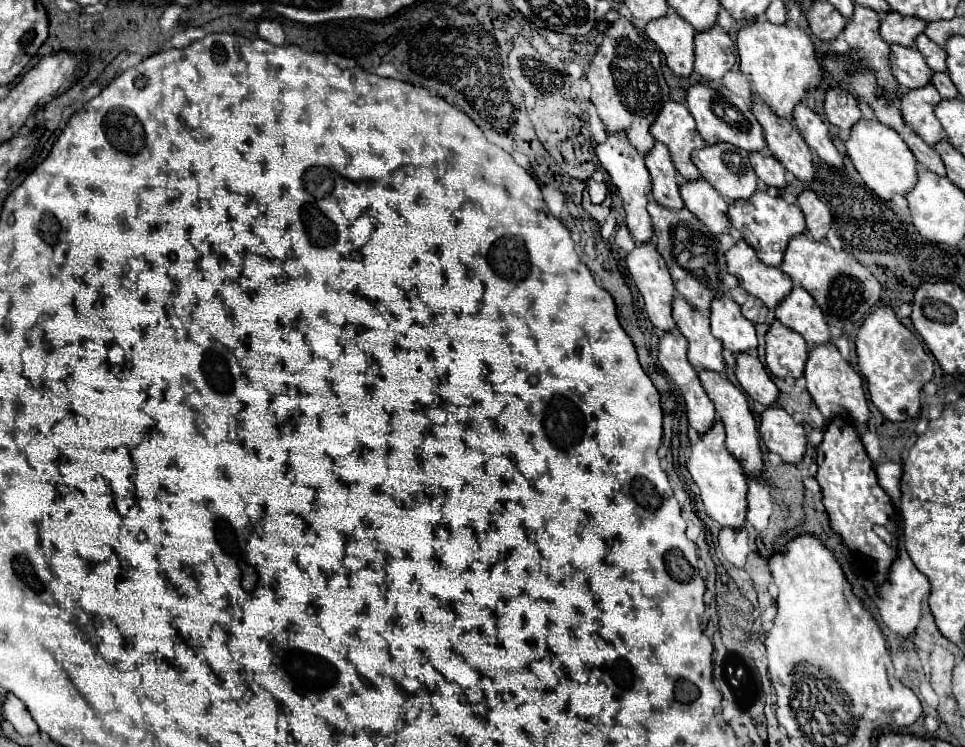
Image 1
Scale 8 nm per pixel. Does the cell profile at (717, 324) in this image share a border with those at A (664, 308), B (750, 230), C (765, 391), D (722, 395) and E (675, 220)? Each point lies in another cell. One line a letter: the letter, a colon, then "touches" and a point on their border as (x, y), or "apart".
A: apart
B: apart
C: touches (745, 351)
D: apart
E: touches (714, 299)

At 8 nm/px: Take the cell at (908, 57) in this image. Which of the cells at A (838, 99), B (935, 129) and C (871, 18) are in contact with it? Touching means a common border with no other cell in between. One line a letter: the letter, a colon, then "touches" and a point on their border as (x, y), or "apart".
A: apart
B: touches (918, 87)
C: touches (890, 68)

